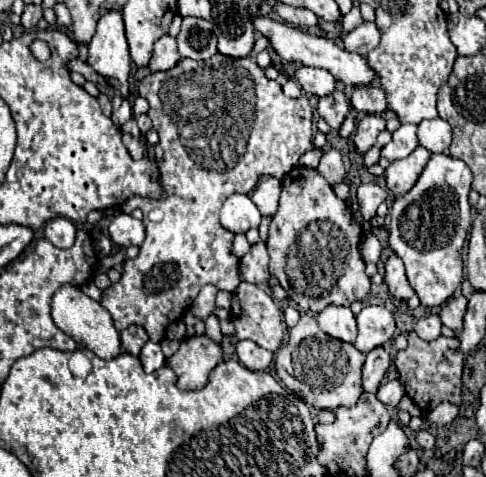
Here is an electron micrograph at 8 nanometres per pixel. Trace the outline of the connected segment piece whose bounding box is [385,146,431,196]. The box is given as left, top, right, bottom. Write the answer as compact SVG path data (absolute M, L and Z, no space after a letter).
M417 146L407 158L391 162L391 166L385 170L387 188L395 196L409 192L413 188L413 184L417 182L421 170L429 162L429 158L431 158L431 152L427 148L423 148L423 146Z

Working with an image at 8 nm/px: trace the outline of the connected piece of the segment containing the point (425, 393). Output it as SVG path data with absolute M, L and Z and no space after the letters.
M409 332L409 346L405 350L397 352L395 364L399 370L399 380L407 390L407 396L413 398L413 402L421 410L433 410L441 402L461 404L461 372L463 372L463 352L459 348L459 338L445 338L439 336L433 342L421 340L415 332Z

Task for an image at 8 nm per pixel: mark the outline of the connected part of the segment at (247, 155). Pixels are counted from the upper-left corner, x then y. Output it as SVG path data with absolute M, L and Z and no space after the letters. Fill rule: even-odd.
M213 54L205 62L183 58L175 68L153 72L139 84L139 96L149 100L149 118L159 134L165 152L159 162L161 198L129 198L123 208L141 208L147 238L135 260L125 260L123 278L103 290L103 308L113 316L115 328L121 332L131 324L147 330L151 342L161 342L165 328L179 320L205 284L233 292L239 282L239 258L231 252L233 232L219 224L219 210L227 196L235 192L251 192L261 176L283 178L299 162L299 156L313 148L313 112L309 100L287 98L275 80L269 80L253 58L229 58Z

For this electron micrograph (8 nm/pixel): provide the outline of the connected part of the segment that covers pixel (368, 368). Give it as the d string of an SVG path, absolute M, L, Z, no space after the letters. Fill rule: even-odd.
M383 346L367 352L367 360L363 364L363 390L375 392L381 386L381 380L391 364L391 358Z

